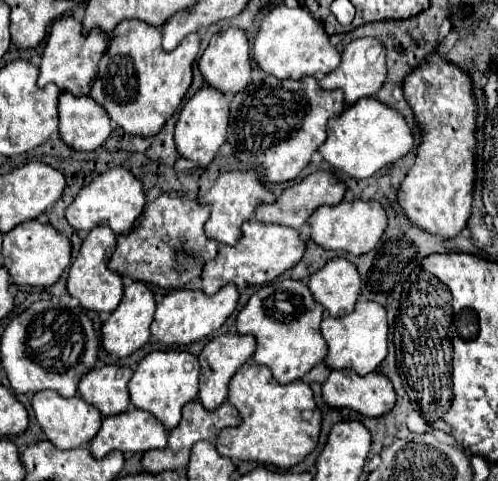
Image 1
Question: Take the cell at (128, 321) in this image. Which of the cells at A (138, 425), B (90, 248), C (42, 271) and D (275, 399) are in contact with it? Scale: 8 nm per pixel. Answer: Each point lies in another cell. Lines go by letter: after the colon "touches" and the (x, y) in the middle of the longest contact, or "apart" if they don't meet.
A: apart
B: touches (119, 301)
C: apart
D: apart

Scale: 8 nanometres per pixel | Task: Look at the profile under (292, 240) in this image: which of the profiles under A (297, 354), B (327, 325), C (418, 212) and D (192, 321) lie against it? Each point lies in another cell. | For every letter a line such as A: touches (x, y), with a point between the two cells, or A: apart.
A: touches (268, 283)
B: apart
C: apart
D: touches (219, 289)

